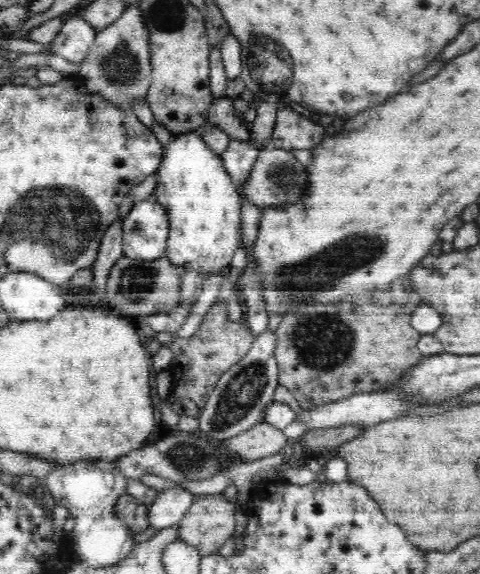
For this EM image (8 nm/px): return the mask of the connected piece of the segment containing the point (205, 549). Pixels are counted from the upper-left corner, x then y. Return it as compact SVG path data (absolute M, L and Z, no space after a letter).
M223 493L197 495L197 500L191 502L189 510L177 525L179 539L193 546L201 557L218 553L226 540L235 536L235 512L238 509L239 506L225 499Z

